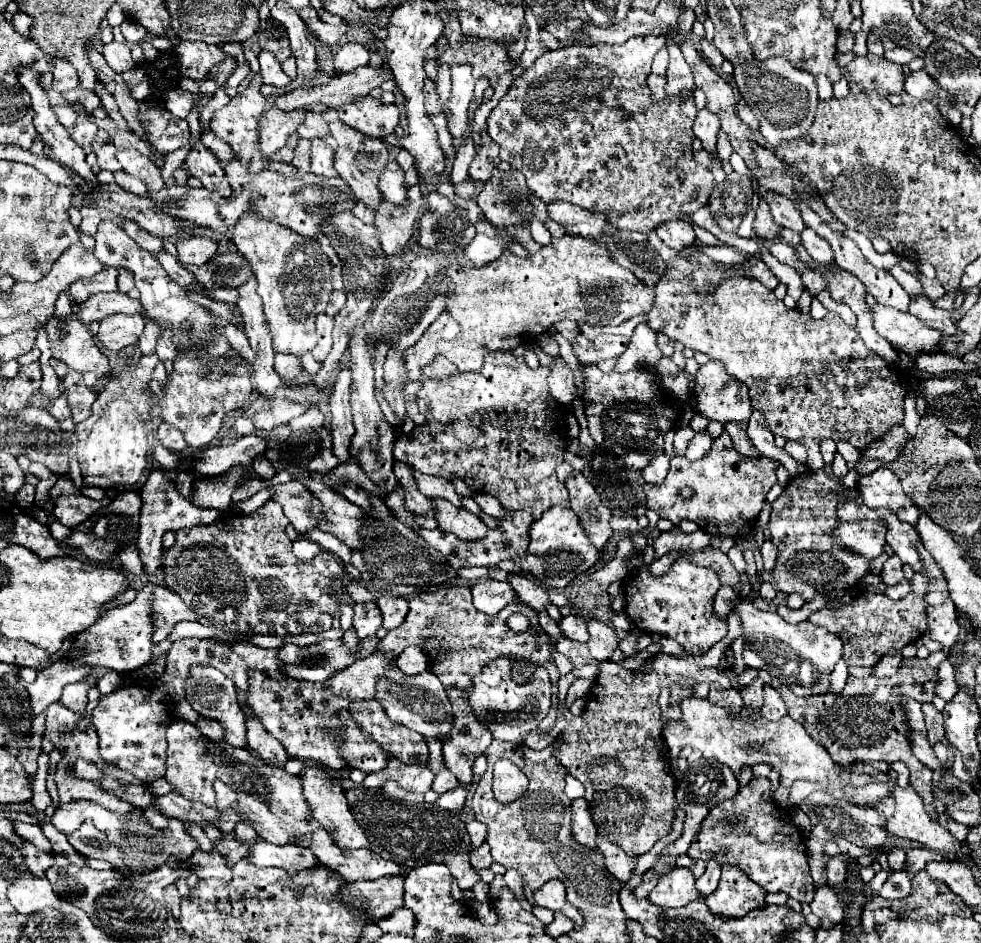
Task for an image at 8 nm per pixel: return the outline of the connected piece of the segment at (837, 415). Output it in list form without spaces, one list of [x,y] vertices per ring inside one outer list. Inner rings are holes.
[[[655,231],[649,235],[649,243],[667,265],[667,271],[655,289],[653,309],[649,311],[649,327],[693,351],[721,361],[729,375],[749,387],[751,405],[767,417],[771,433],[799,441],[807,449],[807,465],[811,471],[819,469],[819,443],[823,439],[847,441],[861,450],[870,444],[870,435],[875,439],[881,438],[891,427],[901,425],[903,399],[907,393],[907,379],[903,371],[887,367],[887,363],[867,349],[857,331],[847,327],[839,315],[829,313],[825,319],[815,321],[797,309],[787,309],[773,291],[763,287],[759,281],[745,277],[721,281],[721,287],[717,287],[713,295],[693,293],[691,273],[701,265],[709,267],[709,257],[699,251],[689,257],[679,257],[681,251],[669,249]]]

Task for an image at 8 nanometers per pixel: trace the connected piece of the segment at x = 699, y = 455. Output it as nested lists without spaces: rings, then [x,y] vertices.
[[[695,433],[695,437],[689,441],[687,447],[687,459],[689,461],[699,461],[703,459],[703,455],[707,455],[707,451],[711,449],[713,439],[707,433]]]

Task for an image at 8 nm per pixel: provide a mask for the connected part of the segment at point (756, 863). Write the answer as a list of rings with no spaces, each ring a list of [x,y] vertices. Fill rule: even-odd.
[[[753,779],[747,787],[739,789],[735,799],[723,801],[711,809],[687,855],[703,861],[715,859],[719,865],[735,865],[769,893],[785,891],[799,903],[811,903],[815,887],[809,875],[805,841],[789,815],[783,813],[773,799],[763,799],[765,791],[773,791],[773,783],[767,779]]]

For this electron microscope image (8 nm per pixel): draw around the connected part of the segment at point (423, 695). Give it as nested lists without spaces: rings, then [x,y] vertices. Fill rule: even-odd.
[[[395,665],[387,667],[383,677],[379,677],[379,687],[375,689],[375,701],[385,709],[387,717],[393,723],[405,725],[423,735],[441,737],[441,735],[449,733],[449,729],[451,729],[453,713],[451,713],[451,703],[449,703],[447,691],[445,691],[443,683],[437,679],[437,675],[433,675],[431,671],[423,671],[421,675],[409,677],[409,675],[401,673]]]

